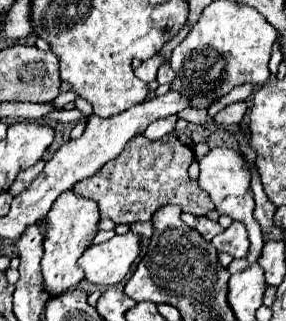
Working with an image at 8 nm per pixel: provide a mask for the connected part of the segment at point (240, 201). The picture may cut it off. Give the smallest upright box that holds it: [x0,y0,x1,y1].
[199,147,263,273]

